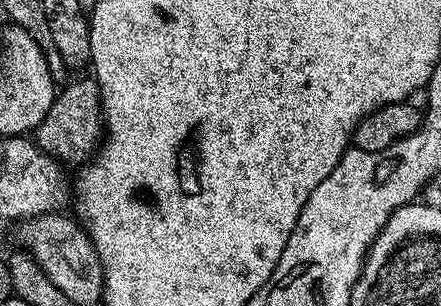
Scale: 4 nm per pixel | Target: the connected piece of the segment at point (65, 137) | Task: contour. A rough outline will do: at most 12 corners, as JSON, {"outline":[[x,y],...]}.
{"outline":[[95,79],[59,89],[36,127],[41,152],[83,165],[104,127]]}

